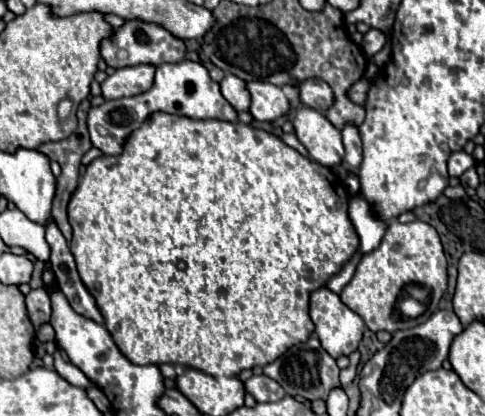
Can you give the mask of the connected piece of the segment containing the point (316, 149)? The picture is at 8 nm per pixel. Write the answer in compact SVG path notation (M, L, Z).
M302 105L296 111L292 123L296 129L296 137L308 149L312 161L324 167L334 167L342 161L342 135L322 113Z

